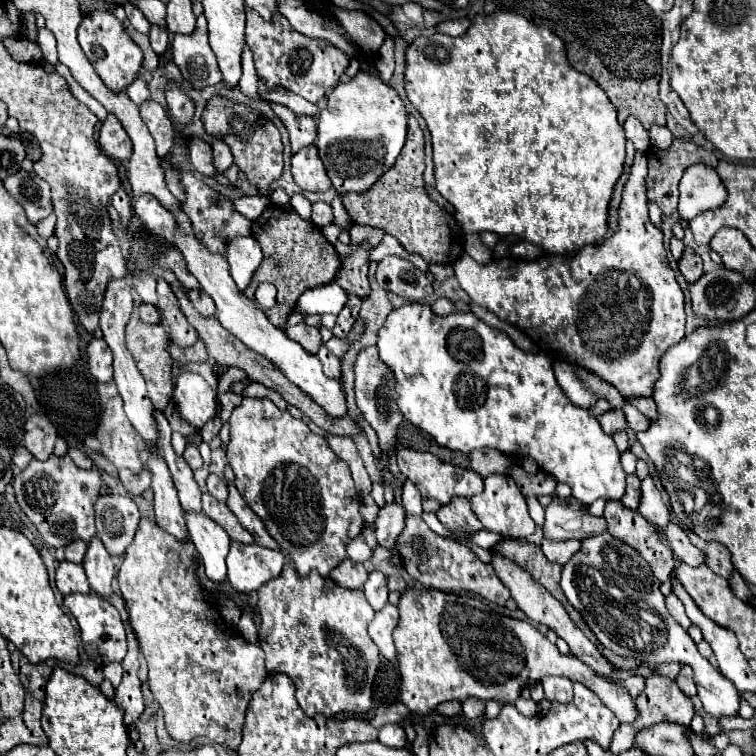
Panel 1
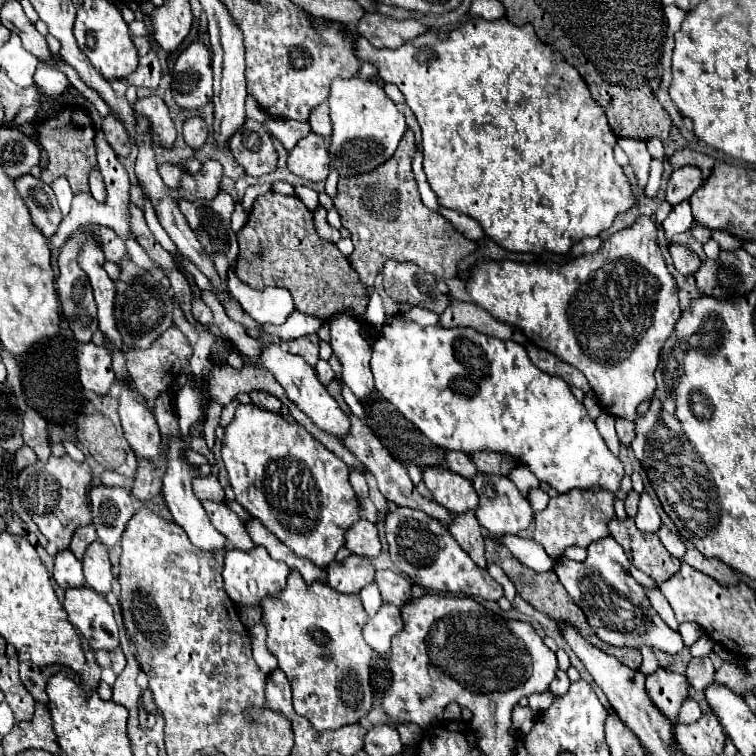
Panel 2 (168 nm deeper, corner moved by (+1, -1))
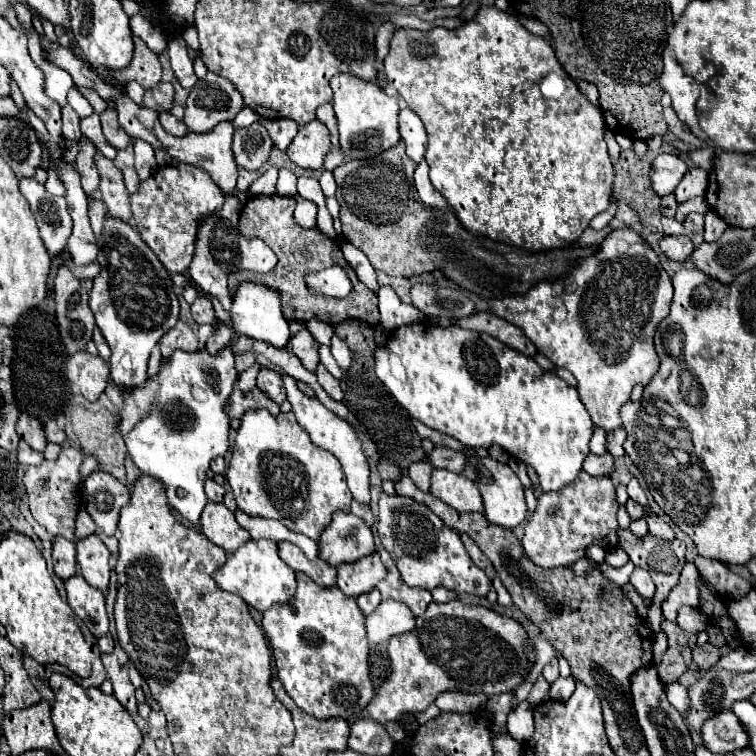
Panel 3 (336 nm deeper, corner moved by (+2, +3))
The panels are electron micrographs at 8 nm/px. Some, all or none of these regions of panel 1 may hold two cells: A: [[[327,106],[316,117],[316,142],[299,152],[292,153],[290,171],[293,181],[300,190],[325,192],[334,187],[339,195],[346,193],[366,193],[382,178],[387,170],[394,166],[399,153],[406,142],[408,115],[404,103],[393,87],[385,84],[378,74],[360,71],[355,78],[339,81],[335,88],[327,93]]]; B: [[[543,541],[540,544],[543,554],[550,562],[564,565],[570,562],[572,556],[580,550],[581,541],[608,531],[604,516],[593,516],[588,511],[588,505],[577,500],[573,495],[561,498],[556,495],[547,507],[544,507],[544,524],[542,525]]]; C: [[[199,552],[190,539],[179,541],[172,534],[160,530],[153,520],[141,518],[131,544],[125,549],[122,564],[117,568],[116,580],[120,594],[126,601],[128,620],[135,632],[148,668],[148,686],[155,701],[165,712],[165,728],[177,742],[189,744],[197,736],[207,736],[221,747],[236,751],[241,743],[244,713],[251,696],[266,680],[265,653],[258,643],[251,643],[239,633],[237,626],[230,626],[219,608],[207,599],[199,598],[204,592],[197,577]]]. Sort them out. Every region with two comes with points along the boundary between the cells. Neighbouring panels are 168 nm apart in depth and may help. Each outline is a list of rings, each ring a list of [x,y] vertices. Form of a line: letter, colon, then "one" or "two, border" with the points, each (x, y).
A: two, border (315, 143), (318, 156), (324, 165), (332, 186)
B: two, border (544, 539), (559, 541), (574, 538), (580, 541)
C: one

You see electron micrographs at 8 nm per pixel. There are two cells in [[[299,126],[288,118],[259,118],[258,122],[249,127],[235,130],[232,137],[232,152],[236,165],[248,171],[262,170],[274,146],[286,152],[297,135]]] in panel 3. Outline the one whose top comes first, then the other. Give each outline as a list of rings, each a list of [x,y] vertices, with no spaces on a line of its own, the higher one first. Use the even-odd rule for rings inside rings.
[[[259,118],[258,123],[261,123],[267,129],[273,144],[277,149],[286,152],[289,144],[293,141],[299,126],[293,120],[288,118],[283,119],[262,119]]]
[[[253,123],[234,131],[232,152],[238,168],[248,171],[263,169],[274,144],[267,129],[261,123]]]

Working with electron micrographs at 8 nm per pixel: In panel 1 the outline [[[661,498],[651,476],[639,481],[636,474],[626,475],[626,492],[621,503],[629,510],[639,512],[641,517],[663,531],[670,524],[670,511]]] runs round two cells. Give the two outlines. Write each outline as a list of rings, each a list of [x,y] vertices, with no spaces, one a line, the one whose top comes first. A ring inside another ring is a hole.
[[[636,474],[626,475],[626,492],[621,498],[621,503],[629,510],[637,511],[642,496],[641,481]]]
[[[647,475],[647,478],[641,481],[641,490],[642,496],[636,512],[639,512],[641,517],[651,522],[652,525],[657,526],[660,531],[663,531],[670,524],[670,511],[661,500],[662,495],[651,476]]]

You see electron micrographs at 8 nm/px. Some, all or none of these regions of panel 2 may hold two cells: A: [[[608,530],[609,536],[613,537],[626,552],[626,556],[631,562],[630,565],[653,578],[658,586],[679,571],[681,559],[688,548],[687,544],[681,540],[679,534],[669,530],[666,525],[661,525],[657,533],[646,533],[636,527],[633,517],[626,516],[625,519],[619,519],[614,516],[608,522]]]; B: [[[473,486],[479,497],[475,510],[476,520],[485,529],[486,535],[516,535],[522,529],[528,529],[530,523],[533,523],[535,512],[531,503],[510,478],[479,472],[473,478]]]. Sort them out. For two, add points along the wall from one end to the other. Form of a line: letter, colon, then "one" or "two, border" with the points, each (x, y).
A: two, border (657, 533), (661, 544), (680, 560)
B: one

